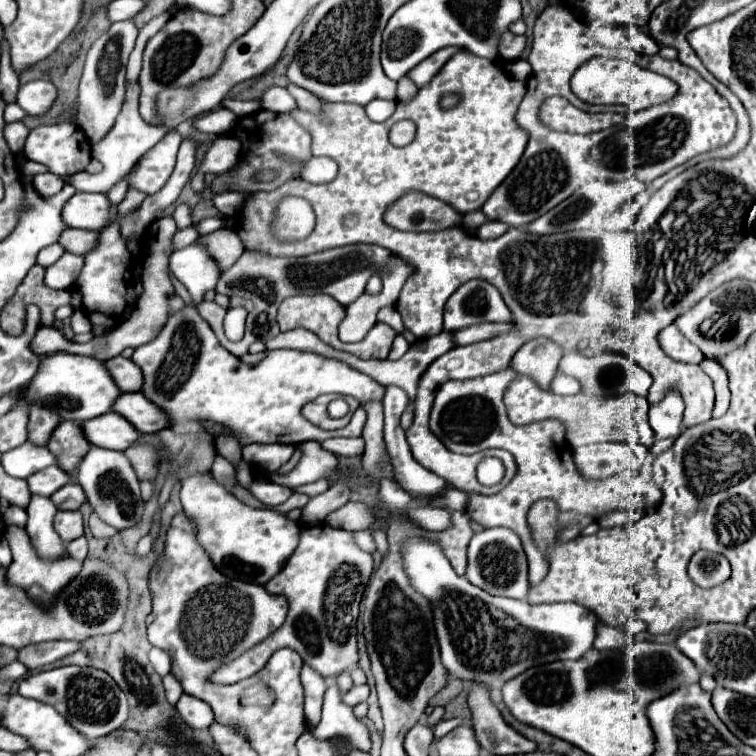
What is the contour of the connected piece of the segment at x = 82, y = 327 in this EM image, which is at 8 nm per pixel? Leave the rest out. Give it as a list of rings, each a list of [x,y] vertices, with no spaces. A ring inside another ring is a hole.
[[[74,311],[72,315],[72,331],[74,333],[88,333],[90,331],[90,321],[84,311]]]

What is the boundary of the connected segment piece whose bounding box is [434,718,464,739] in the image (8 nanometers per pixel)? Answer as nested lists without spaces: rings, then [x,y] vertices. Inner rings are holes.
[[[452,718],[446,719],[446,721],[440,721],[436,727],[434,727],[434,737],[436,739],[440,739],[440,737],[444,737],[446,733],[450,733],[452,729],[456,729],[458,725],[462,725],[464,723],[464,719]]]

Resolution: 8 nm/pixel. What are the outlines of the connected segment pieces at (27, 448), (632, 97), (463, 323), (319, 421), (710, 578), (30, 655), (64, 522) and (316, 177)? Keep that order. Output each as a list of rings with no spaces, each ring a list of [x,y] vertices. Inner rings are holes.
[[[26,441],[24,445],[10,449],[2,455],[2,467],[10,477],[18,479],[28,479],[30,475],[56,465],[56,457],[48,451],[48,447],[34,445]]]
[[[592,57],[592,59],[588,59],[572,75],[570,87],[578,99],[582,99],[590,105],[596,105],[596,103],[626,105],[632,111],[642,111],[642,109],[666,103],[678,93],[678,85],[674,81],[670,81],[668,77],[658,75],[648,69],[642,69],[634,61],[620,59],[620,57]]]
[[[474,279],[458,287],[444,305],[444,331],[452,333],[478,323],[508,323],[510,309],[498,289],[486,281]]]
[[[320,395],[320,397],[316,397],[312,403],[308,403],[306,407],[303,407],[302,414],[310,422],[325,430],[336,430],[345,427],[360,404],[354,397],[341,396],[342,399],[348,403],[349,412],[340,419],[334,419],[328,415],[326,408],[328,407],[328,403],[330,403],[332,399],[336,399],[336,397],[338,397],[338,395]]]
[[[698,551],[688,567],[688,573],[692,581],[704,589],[716,587],[724,583],[730,577],[730,565],[728,561],[712,551]]]
[[[44,641],[36,645],[28,645],[28,649],[18,651],[18,661],[22,661],[28,669],[38,669],[50,665],[58,659],[64,659],[80,649],[78,641]]]
[[[58,511],[54,517],[54,529],[64,543],[78,539],[84,533],[82,513],[80,511]]]
[[[312,157],[302,169],[302,177],[312,183],[328,183],[336,177],[336,173],[338,165],[330,157]]]

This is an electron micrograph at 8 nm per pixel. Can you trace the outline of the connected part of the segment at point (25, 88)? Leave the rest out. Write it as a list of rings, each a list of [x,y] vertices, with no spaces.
[[[30,81],[20,87],[16,103],[28,115],[44,115],[56,99],[56,87],[50,81]]]

